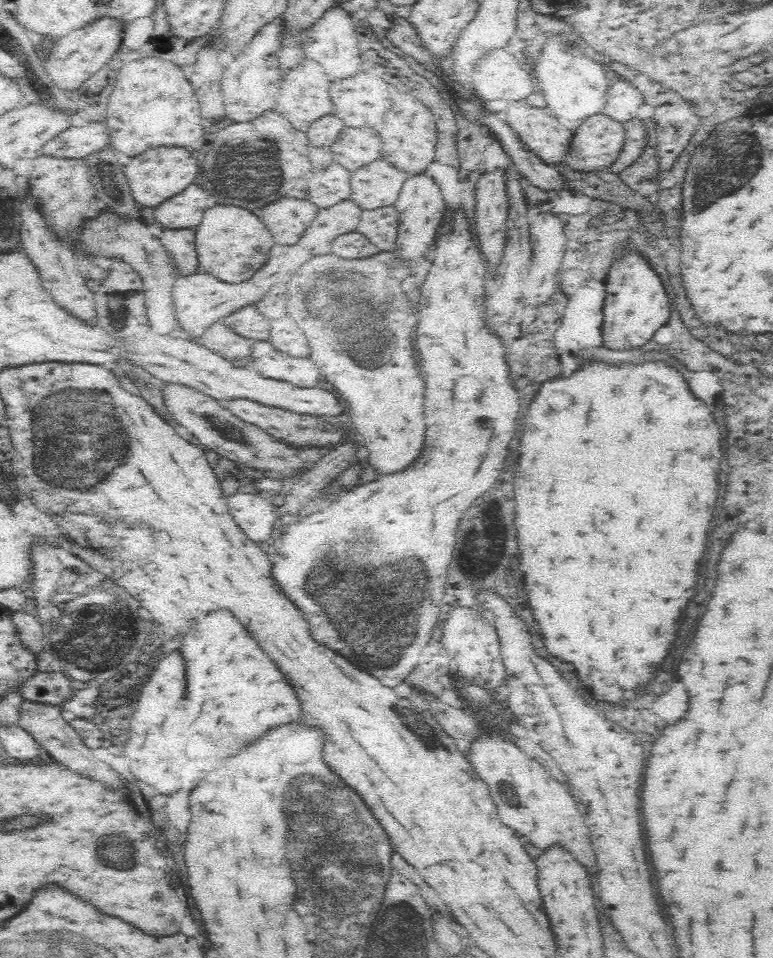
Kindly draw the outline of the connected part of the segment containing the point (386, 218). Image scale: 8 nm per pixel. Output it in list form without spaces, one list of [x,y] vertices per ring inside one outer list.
[[[394,203],[378,205],[378,208],[368,208],[360,212],[358,232],[367,236],[380,249],[382,255],[393,249],[393,238],[397,225],[398,211]]]

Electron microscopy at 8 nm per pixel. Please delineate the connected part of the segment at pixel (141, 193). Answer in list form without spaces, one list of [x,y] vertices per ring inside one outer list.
[[[160,144],[160,146],[150,146],[144,152],[138,152],[138,156],[128,158],[128,150],[123,154],[126,184],[129,185],[136,200],[140,202],[146,212],[154,204],[158,204],[174,193],[181,191],[188,183],[199,180],[198,172],[201,168],[196,166],[196,159],[192,158],[188,152],[194,154],[190,150],[180,150],[180,146],[166,148],[166,144]]]

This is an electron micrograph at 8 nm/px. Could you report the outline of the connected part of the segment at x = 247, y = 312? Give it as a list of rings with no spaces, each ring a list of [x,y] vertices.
[[[248,306],[238,307],[228,314],[219,314],[217,322],[222,322],[242,338],[251,341],[266,340],[269,319]]]

